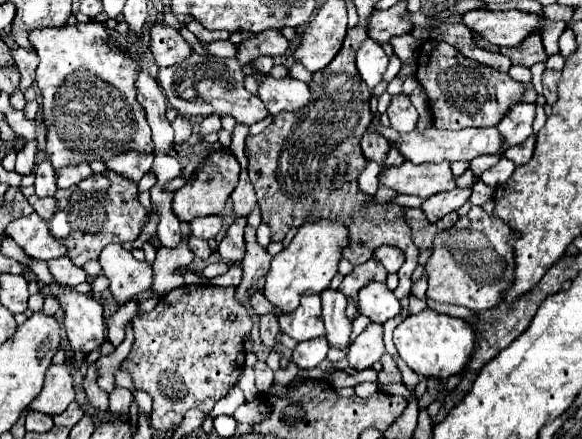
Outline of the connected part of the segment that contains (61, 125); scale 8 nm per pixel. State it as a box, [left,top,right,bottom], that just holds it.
[30,23,154,169]

